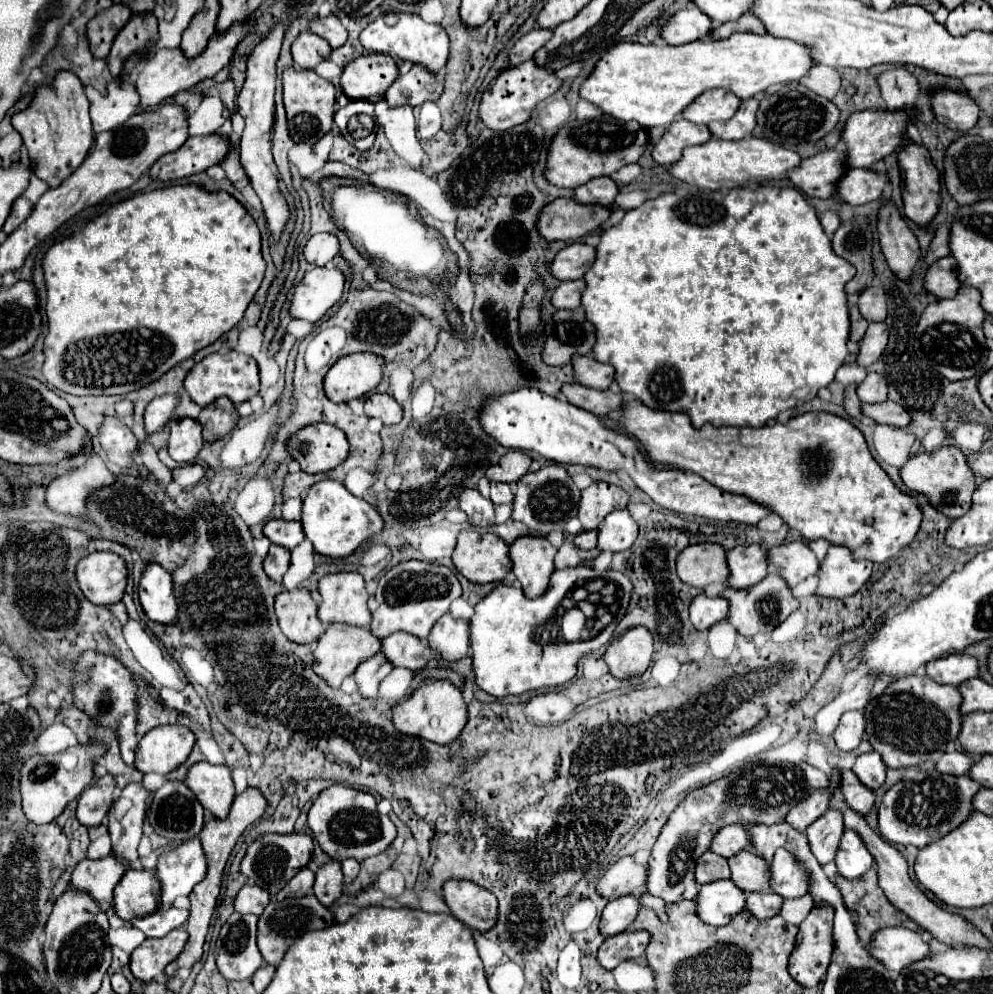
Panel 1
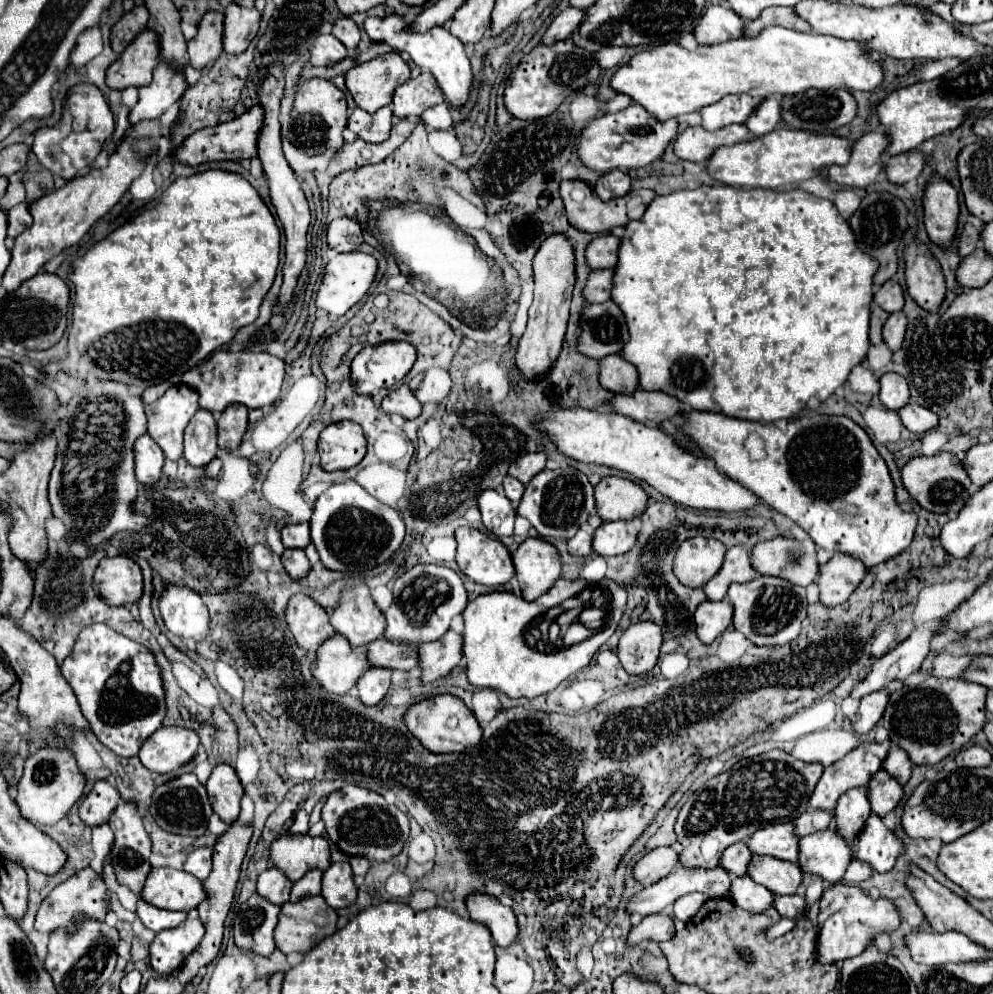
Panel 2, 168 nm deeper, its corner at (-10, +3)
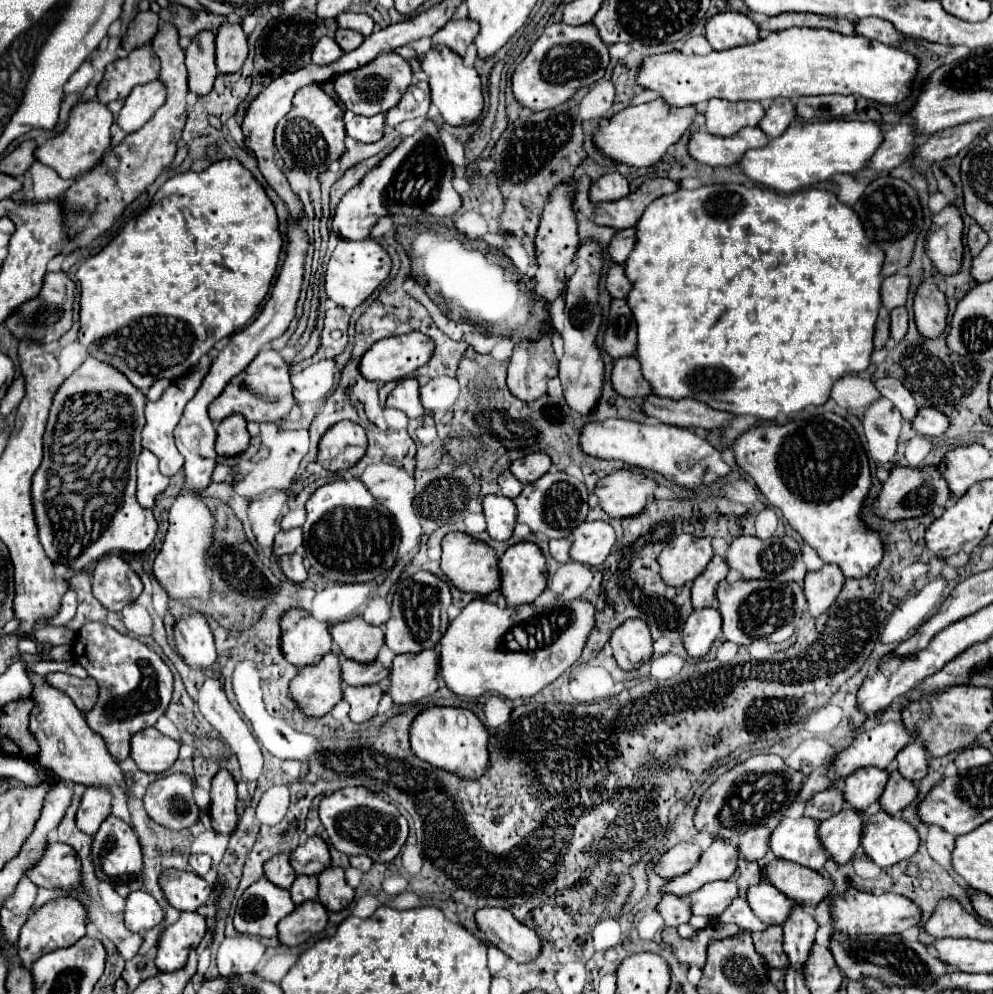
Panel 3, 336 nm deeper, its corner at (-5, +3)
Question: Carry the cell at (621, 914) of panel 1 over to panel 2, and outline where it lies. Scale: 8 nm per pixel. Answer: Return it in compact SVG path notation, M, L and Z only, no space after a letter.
M719 866L715 870L683 870L683 868L675 868L669 876L661 878L659 882L643 888L641 892L633 894L633 898L627 904L627 914L639 914L639 916L651 916L651 914L659 914L663 908L671 906L679 896L689 894L689 892L703 892L707 896L725 896L731 884L731 876L725 870L719 870Z

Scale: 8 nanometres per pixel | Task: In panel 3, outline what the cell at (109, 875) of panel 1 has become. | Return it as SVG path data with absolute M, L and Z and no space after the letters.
M76 898L52 900L52 902L44 904L40 910L36 910L26 920L26 924L22 926L20 940L18 940L20 962L22 962L22 966L26 970L30 970L32 964L40 956L44 956L44 954L48 954L52 950L58 950L58 948L68 948L68 946L76 944L84 934L86 934L86 910L84 910L84 906Z

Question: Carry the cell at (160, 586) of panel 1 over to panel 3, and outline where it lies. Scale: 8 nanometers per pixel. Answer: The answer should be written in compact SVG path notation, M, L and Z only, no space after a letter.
M190 612L178 618L174 628L176 648L182 660L196 670L208 670L218 654L214 648L212 630L200 612Z

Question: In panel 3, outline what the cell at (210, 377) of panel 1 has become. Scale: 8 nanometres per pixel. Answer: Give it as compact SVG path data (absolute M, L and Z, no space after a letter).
M262 350L238 376L230 380L230 384L222 390L222 394L210 404L208 414L214 424L222 422L232 414L242 414L248 422L280 422L290 410L296 406L292 394L292 382L288 364L276 350Z

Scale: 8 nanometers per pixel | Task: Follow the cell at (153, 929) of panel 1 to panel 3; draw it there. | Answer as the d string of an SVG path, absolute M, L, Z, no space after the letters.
M134 890L126 898L126 928L138 932L140 928L154 928L164 920L164 910L160 904L144 890Z

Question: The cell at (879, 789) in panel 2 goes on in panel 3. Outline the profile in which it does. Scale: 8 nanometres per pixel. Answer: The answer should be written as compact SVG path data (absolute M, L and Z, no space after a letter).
M898 770L890 772L890 782L886 784L884 794L880 796L880 806L882 810L886 810L888 814L898 814L902 812L908 804L912 804L918 796L918 788L914 786L914 782L902 778L902 774Z

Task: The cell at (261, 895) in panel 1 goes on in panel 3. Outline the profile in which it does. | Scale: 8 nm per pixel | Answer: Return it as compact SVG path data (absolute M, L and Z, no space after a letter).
M278 854L278 856L270 858L270 862L266 862L266 866L264 866L264 876L270 878L276 886L290 888L296 878L294 868L290 866L290 854Z

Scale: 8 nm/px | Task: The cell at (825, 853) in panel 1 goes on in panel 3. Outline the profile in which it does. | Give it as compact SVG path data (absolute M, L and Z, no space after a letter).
M864 766L854 770L850 776L844 778L844 798L846 804L854 810L866 810L872 802L876 802L888 782L890 772L880 770L874 766Z

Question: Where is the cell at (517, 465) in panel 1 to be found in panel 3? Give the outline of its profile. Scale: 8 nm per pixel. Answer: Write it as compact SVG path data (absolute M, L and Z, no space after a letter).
M534 452L528 454L526 458L514 460L510 464L512 474L522 482L522 484L530 484L536 482L538 478L542 478L548 470L550 470L550 456L546 456L544 452Z

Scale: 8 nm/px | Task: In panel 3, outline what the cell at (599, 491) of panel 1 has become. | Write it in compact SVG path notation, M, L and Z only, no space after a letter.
M622 468L598 482L596 496L610 518L622 520L640 514L654 500L656 488L658 484L652 478Z

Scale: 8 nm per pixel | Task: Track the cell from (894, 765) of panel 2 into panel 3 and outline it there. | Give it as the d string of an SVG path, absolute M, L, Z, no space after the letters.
M910 742L910 746L898 752L898 758L894 764L904 778L910 778L912 782L920 782L928 772L928 752L924 744Z

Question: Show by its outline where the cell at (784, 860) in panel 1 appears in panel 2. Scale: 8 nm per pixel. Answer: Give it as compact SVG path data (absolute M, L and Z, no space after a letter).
M825 830L819 834L811 834L799 840L799 868L805 874L819 876L825 884L835 884L845 874L845 868L851 862L851 846L833 834L833 830Z

